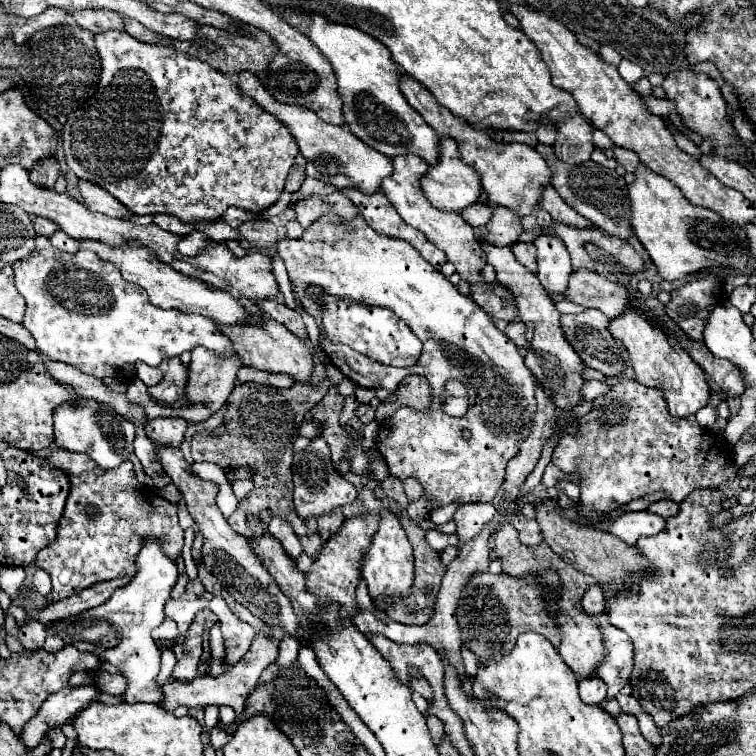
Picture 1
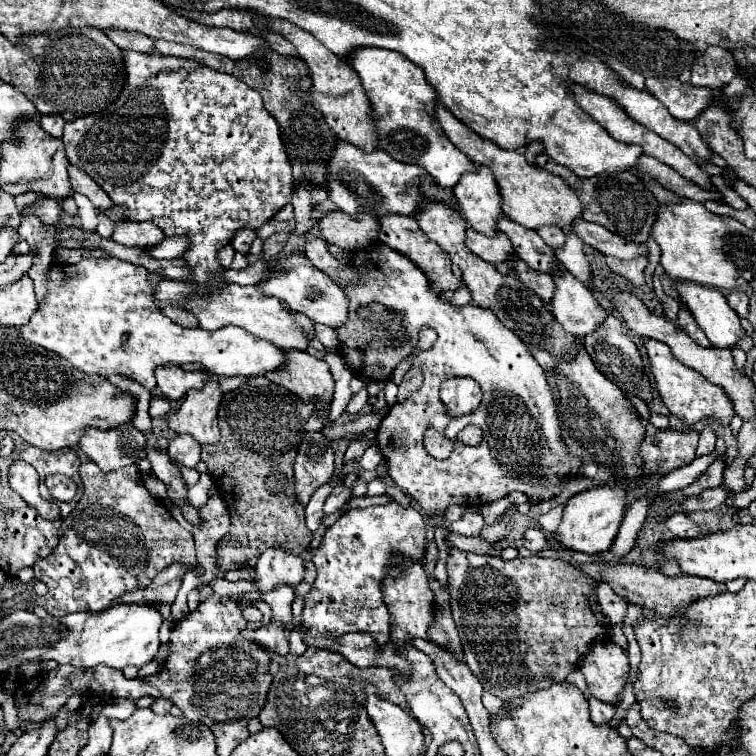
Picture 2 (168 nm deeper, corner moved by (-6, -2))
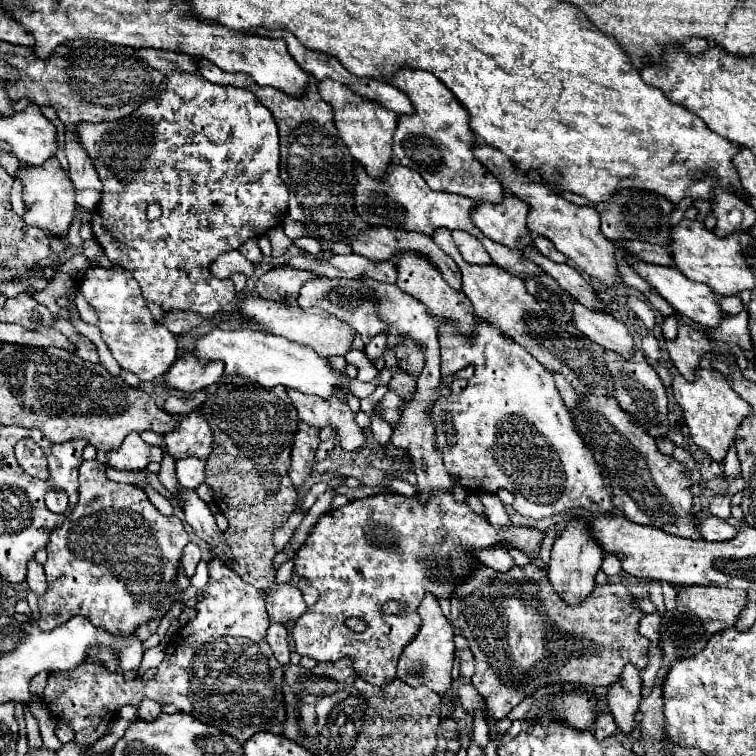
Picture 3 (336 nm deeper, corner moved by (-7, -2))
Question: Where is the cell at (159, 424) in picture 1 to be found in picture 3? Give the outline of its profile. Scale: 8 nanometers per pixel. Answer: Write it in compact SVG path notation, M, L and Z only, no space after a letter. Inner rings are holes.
M179 458L175 470L183 488L197 488L205 480L205 460L201 462L199 458Z

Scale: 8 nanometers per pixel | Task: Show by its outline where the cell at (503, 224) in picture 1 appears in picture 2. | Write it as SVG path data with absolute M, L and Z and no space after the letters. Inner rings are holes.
M466 226L466 240L464 240L466 248L480 256L482 260L490 262L490 264L500 264L504 260L508 260L508 256L512 254L512 244L506 238L506 234L496 234L492 238L480 234L478 230L474 230L472 226Z

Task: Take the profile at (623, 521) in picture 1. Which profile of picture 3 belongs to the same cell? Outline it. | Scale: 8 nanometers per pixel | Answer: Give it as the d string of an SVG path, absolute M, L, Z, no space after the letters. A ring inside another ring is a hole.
M709 516L709 518L701 518L695 522L695 530L701 534L701 538L705 540L727 540L727 538L733 538L735 536L735 530L737 526L731 526L727 524L725 520L721 518L715 518L715 516Z

